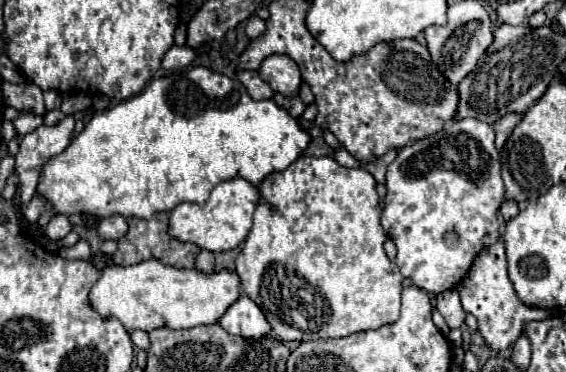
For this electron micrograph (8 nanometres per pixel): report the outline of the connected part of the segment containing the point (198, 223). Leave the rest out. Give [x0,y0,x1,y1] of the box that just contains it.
[169,179,259,251]

